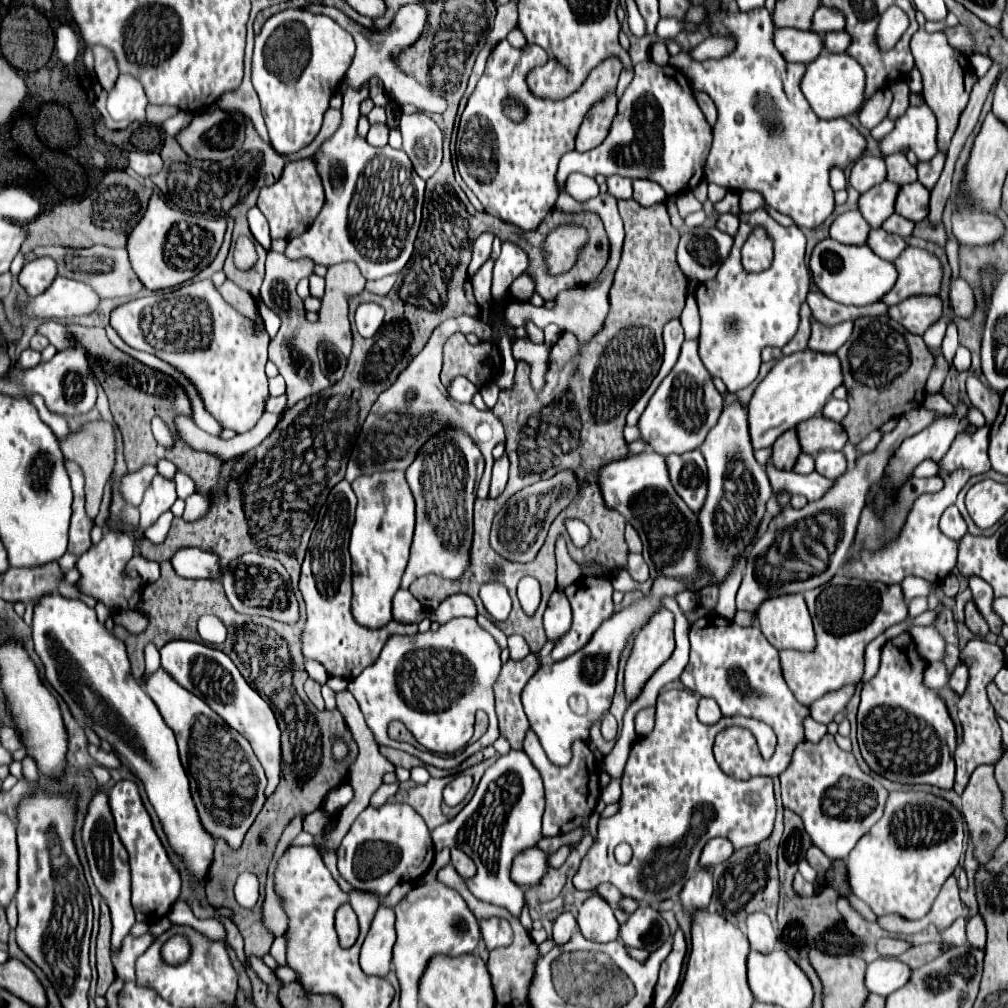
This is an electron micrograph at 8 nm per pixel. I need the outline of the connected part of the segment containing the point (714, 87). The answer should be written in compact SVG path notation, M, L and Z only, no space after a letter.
M709 8L709 18L713 34L733 34L737 38L735 52L721 60L697 62L688 52L682 51L669 60L671 66L687 76L693 90L711 96L719 112L717 124L713 126L713 146L705 164L705 180L735 192L757 190L765 196L771 208L791 216L799 228L819 226L835 208L833 190L829 186L831 168L845 170L845 166L853 164L865 152L867 140L845 118L823 120L813 112L801 92L805 64L783 62L783 56L779 56L777 48L773 46L775 26L767 8L755 8L739 14L729 14L723 8Z

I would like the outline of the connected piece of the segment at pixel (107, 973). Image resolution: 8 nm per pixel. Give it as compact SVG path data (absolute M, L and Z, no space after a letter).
M101 902L101 928L97 936L97 996L105 996L109 986L115 980L115 970L111 964L111 948L109 948L109 938L111 938L111 920L109 920L109 908L105 902Z

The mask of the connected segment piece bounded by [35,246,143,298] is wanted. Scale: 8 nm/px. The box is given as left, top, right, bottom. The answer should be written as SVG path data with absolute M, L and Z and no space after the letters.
M51 246L51 248L37 248L35 254L51 256L57 260L57 268L61 272L67 270L67 278L79 278L87 280L89 284L95 286L99 296L107 298L121 298L121 296L135 296L143 290L143 284L139 282L137 274L131 268L129 254L123 248L107 248L107 246L91 246L91 248L61 248L61 246Z

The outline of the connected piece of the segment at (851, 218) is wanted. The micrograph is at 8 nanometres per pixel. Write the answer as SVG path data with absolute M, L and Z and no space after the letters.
M849 210L835 218L829 234L833 240L839 240L843 244L865 244L869 230L871 226L867 224L867 220L863 220L859 210Z

